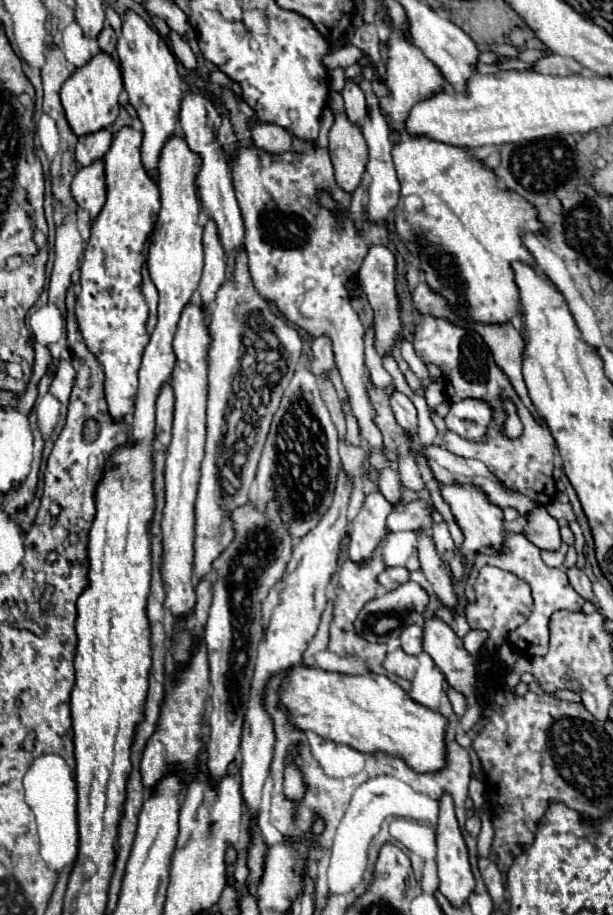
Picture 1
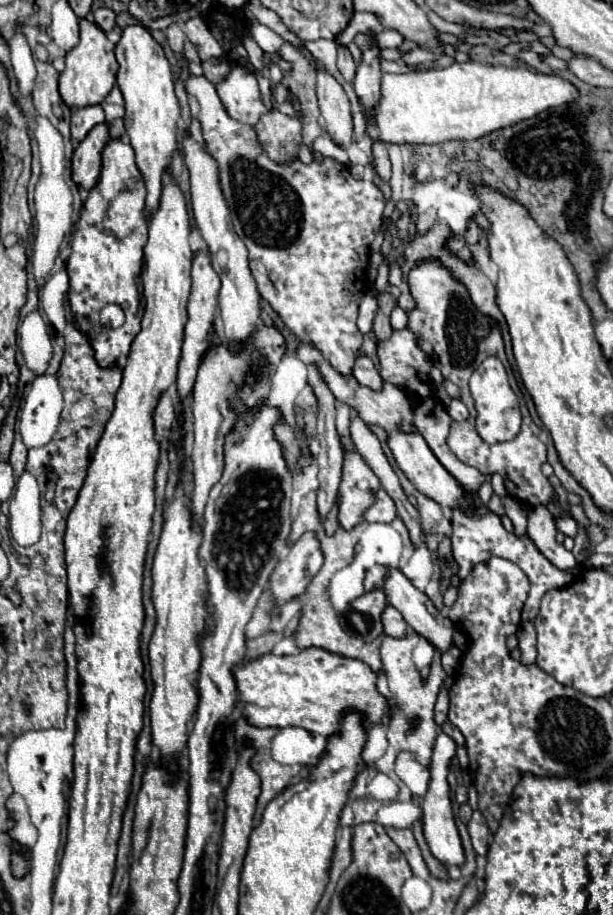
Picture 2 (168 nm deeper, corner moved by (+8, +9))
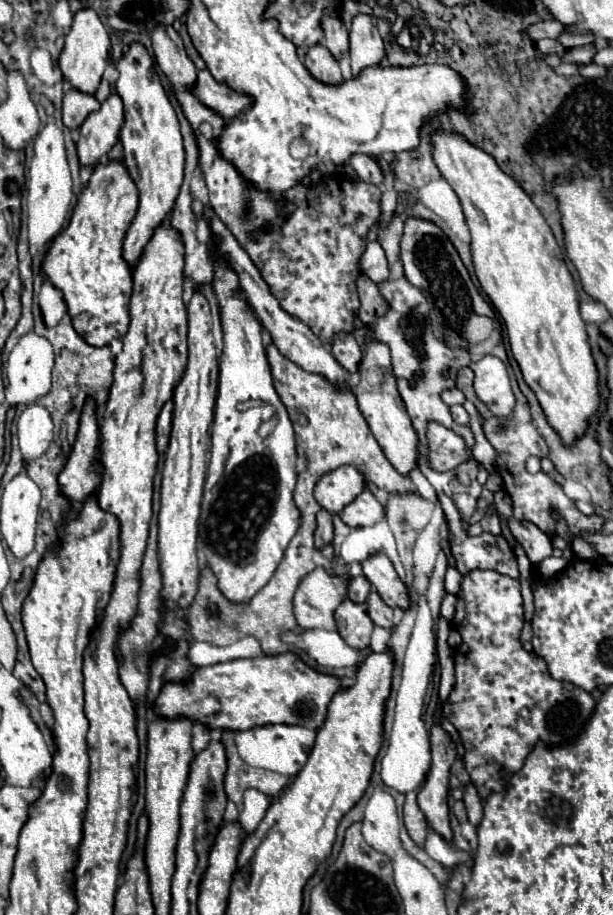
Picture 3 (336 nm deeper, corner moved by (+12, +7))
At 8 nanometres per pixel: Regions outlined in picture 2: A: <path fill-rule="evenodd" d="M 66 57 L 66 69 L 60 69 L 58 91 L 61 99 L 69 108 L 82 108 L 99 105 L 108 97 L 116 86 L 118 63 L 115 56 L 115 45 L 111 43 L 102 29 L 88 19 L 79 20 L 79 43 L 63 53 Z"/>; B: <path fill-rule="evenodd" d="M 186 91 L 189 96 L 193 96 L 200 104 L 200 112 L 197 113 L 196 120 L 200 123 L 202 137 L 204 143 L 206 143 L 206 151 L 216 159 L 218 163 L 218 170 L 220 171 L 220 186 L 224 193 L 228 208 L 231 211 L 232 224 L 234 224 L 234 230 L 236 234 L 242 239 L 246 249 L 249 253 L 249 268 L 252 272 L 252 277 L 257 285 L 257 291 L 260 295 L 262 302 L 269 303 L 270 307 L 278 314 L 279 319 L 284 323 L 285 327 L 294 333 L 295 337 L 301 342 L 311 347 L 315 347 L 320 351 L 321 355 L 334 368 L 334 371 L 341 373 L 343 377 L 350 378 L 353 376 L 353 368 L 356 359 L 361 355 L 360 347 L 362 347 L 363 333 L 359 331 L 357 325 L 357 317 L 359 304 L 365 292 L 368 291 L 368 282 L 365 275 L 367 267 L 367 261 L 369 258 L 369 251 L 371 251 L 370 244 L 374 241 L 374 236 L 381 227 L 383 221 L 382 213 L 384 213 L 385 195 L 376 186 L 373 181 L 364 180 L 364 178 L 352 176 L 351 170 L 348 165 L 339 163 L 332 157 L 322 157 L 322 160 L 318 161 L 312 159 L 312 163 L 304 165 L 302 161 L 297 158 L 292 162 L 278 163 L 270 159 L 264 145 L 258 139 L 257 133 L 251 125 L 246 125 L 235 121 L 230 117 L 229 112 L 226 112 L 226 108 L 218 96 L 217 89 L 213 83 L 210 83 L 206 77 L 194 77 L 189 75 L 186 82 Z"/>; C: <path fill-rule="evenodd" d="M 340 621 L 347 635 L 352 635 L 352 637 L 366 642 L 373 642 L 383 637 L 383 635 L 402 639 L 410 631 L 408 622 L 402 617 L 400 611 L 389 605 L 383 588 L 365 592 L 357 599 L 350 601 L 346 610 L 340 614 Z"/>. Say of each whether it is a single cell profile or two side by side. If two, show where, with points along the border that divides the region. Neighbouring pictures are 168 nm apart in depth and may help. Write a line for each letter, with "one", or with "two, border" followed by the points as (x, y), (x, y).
A: one
B: one
C: two, border (388, 603), (381, 613), (381, 625), (384, 634)

